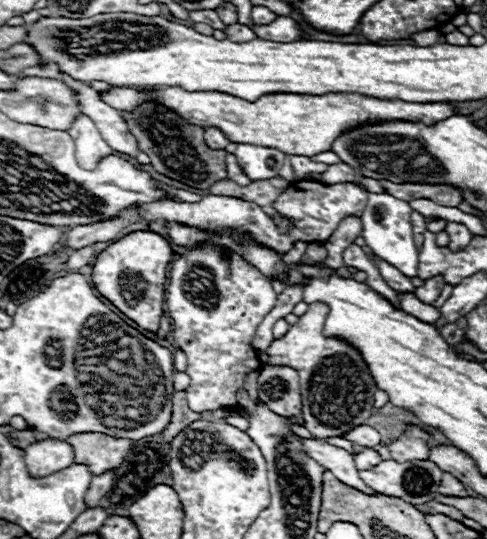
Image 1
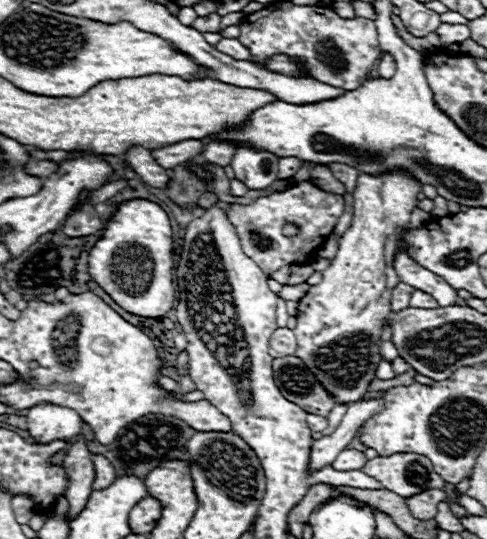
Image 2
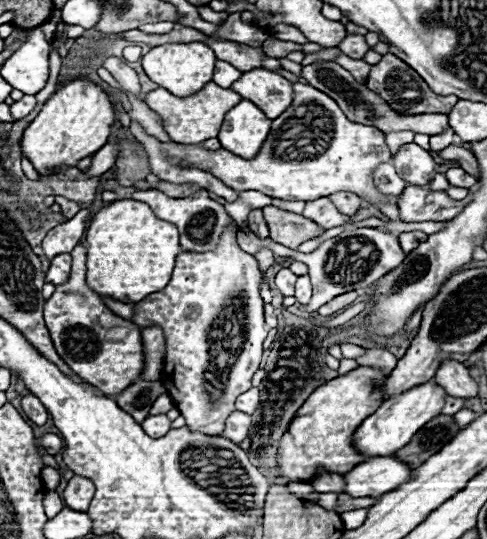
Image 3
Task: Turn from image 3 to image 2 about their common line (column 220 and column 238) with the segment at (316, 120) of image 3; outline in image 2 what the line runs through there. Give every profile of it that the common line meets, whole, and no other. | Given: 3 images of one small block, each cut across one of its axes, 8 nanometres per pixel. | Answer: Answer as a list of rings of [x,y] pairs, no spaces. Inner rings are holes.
[[[238,148],[230,162],[236,178],[246,184],[248,190],[262,190],[276,182],[278,158],[268,152],[254,152]]]

